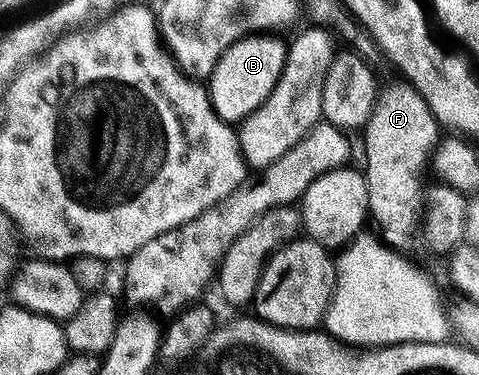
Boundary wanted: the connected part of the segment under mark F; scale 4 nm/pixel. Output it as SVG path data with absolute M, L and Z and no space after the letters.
M399 83L379 91L375 110L362 137L371 219L380 223L383 239L389 245L397 250L408 250L406 248L416 240L416 231L422 228L422 217L426 212L424 171L429 171L433 153L442 140L442 127L423 96L409 83Z

